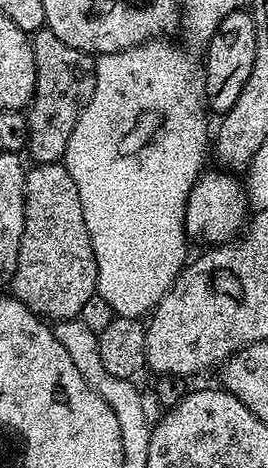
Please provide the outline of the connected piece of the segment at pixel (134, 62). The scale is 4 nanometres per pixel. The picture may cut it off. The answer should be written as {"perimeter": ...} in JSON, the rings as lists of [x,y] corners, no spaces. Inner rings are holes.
{"perimeter":[[[149,41],[147,43],[139,43],[136,47],[131,47],[128,51],[119,51],[118,53],[110,53],[109,55],[102,55],[96,59],[96,84],[94,85],[94,97],[90,97],[90,101],[86,105],[86,109],[82,109],[82,113],[78,117],[78,125],[74,125],[74,133],[70,133],[70,145],[66,149],[64,158],[62,160],[64,167],[70,173],[70,177],[74,177],[74,185],[78,185],[78,197],[82,197],[82,213],[86,217],[86,229],[90,233],[90,241],[92,242],[92,248],[94,249],[94,257],[96,258],[96,268],[98,269],[98,281],[96,286],[98,293],[105,299],[106,303],[110,305],[110,309],[115,316],[122,318],[134,318],[140,319],[147,316],[149,312],[155,308],[156,304],[160,302],[162,296],[164,296],[168,290],[171,289],[173,281],[179,277],[181,271],[186,266],[186,258],[184,254],[187,253],[189,244],[186,242],[186,236],[184,233],[184,218],[186,217],[186,205],[188,204],[188,198],[192,192],[192,186],[196,184],[196,180],[200,178],[202,172],[205,170],[206,164],[204,164],[204,154],[209,154],[210,151],[210,127],[208,131],[208,123],[204,120],[206,116],[206,107],[203,102],[198,101],[192,96],[192,82],[197,82],[198,79],[198,63],[191,59],[190,56],[184,55],[184,51],[180,47],[175,47],[174,44],[168,43],[172,41]],[[184,107],[192,107],[192,115]]]}

